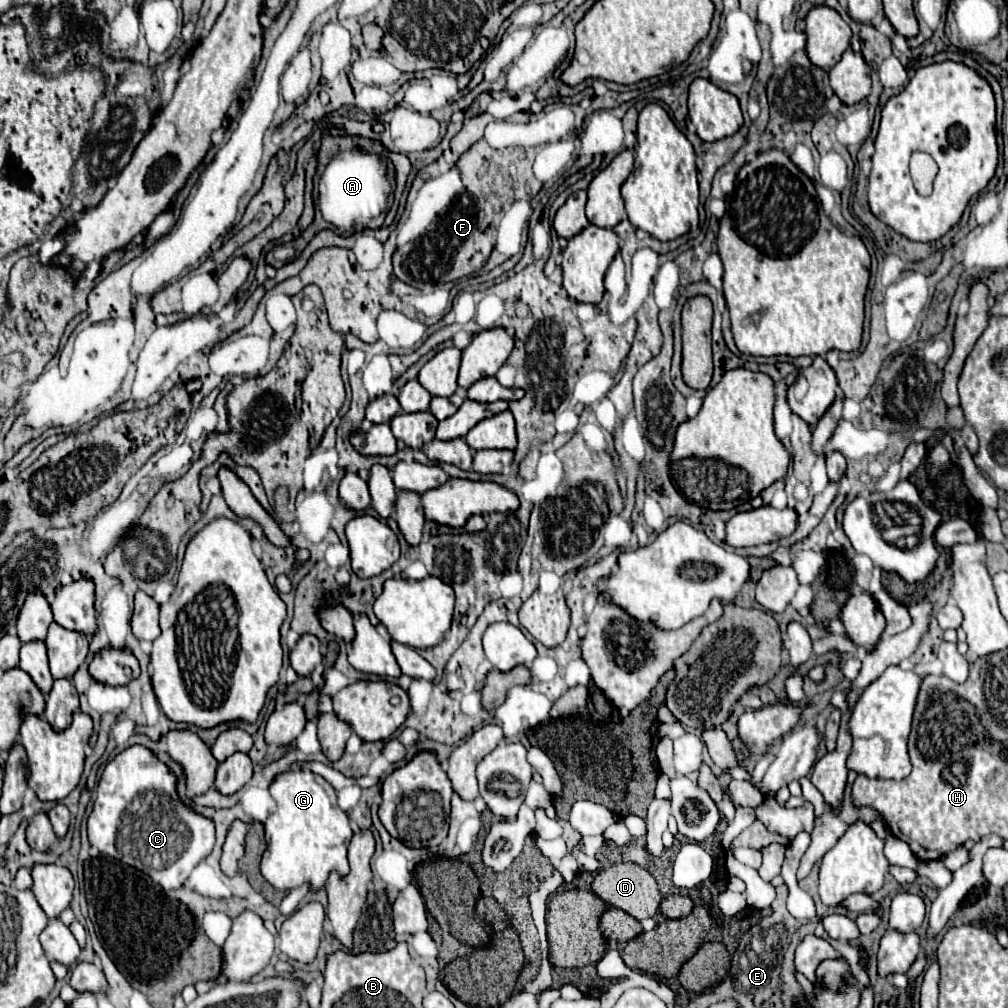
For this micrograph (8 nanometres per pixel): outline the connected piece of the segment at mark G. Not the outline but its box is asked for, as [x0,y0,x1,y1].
[260,770,352,892]

